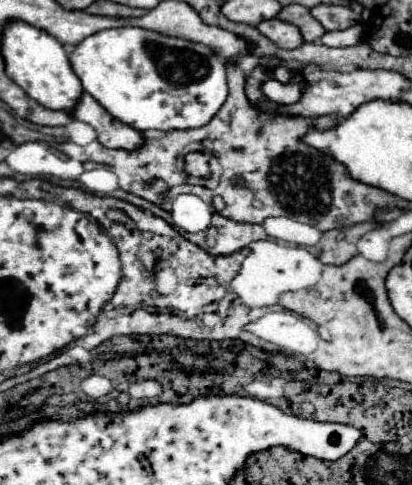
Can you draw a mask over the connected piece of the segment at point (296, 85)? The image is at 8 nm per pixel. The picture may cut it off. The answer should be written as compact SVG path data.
M295 76L289 84L279 84L277 80L269 80L263 84L263 92L267 96L267 100L271 100L273 104L293 104L301 98L303 92L303 80L299 76Z

